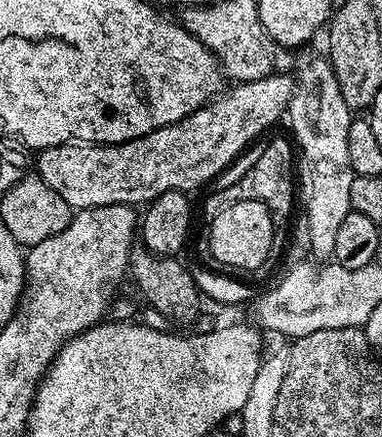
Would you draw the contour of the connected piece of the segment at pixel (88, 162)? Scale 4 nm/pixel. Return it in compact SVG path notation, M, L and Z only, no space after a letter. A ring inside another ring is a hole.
M281 71L274 72L271 77L255 81L242 81L234 84L234 89L226 88L224 92L199 107L191 115L171 123L167 127L159 127L142 137L125 141L121 145L94 145L92 143L70 143L57 145L53 149L42 149L35 157L35 173L63 199L67 199L69 208L90 209L91 207L107 207L123 205L141 207L172 189L190 191L200 185L208 186L238 156L261 137L264 129L269 129L277 120L286 116L289 100L293 98L292 76L284 77Z

